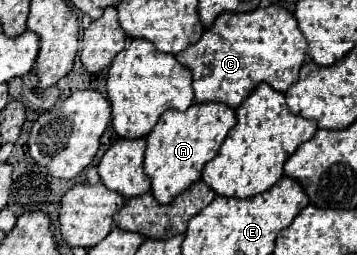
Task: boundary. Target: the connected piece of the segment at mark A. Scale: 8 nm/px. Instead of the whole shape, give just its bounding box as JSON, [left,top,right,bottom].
[145,103,235,203]

